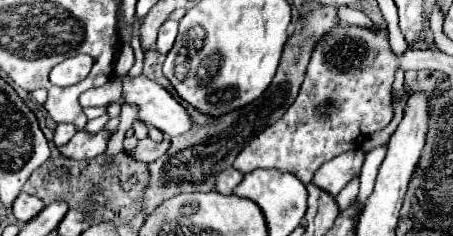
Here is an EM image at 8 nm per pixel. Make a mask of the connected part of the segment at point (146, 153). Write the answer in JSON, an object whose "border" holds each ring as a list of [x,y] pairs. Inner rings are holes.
{"border":[[[144,138],[144,140],[138,140],[138,144],[130,152],[126,152],[126,154],[130,158],[136,158],[138,162],[152,162],[152,160],[160,158],[168,150],[168,146],[170,144],[166,140],[162,144],[156,144],[150,138]]]}

